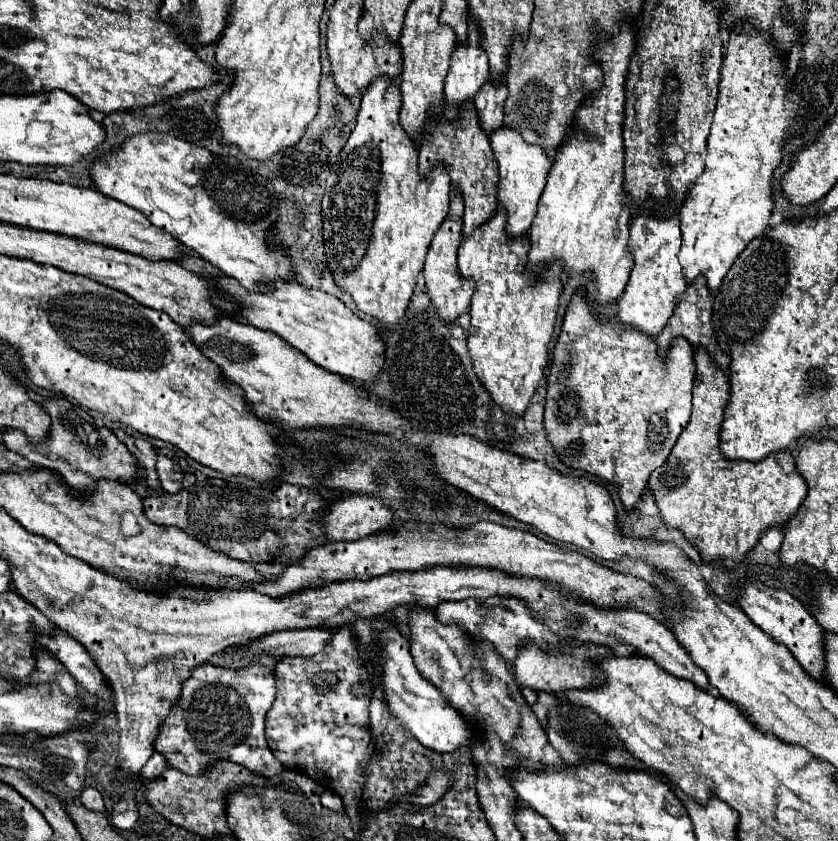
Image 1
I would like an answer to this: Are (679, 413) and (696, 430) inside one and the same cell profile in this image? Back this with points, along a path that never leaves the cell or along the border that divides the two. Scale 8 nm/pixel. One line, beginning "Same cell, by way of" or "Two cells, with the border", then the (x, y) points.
Two cells, with the border (647, 488), (652, 472), (666, 462), (682, 430), (684, 430), (689, 422), (693, 398), (692, 388), (696, 373), (694, 360), (696, 352)

